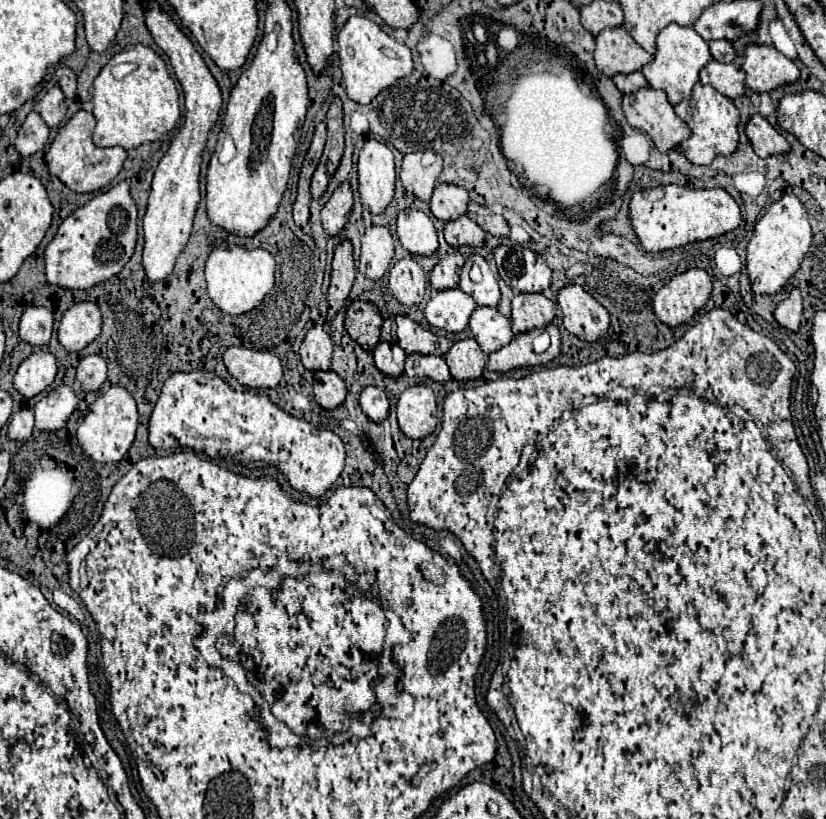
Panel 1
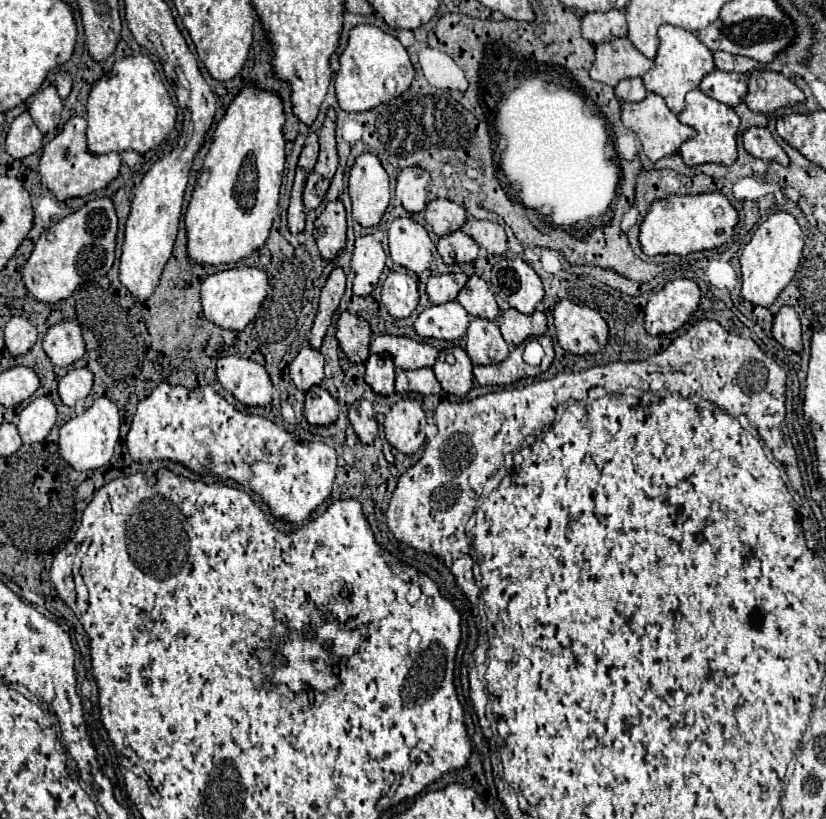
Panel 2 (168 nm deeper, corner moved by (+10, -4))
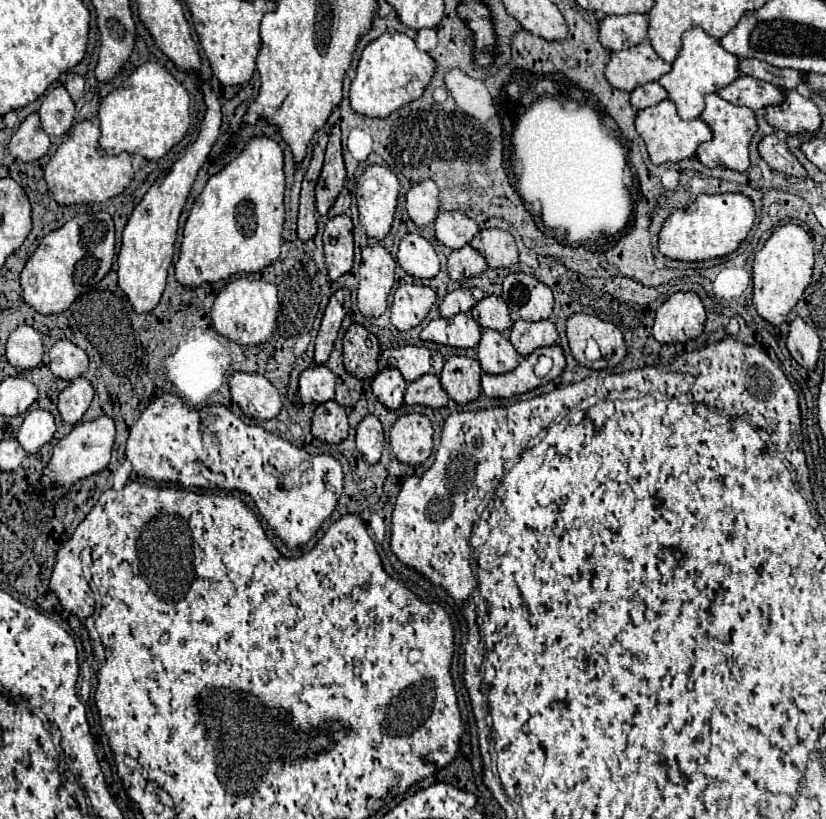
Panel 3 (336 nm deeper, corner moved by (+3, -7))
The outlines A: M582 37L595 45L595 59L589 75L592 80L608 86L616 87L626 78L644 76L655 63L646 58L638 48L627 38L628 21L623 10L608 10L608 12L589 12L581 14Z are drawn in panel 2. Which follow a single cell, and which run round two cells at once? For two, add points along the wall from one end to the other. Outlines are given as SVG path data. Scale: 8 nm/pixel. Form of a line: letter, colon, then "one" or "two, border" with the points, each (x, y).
A: two, border (626, 37), (616, 37), (595, 45)

